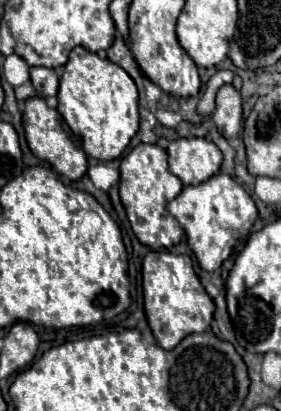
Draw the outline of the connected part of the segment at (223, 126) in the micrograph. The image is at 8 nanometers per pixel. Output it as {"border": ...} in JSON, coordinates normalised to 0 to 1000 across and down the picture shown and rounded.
{"border":[[[797,204],[776,219],[754,297],[811,341],[847,331],[861,307],[861,238],[826,204]]]}

